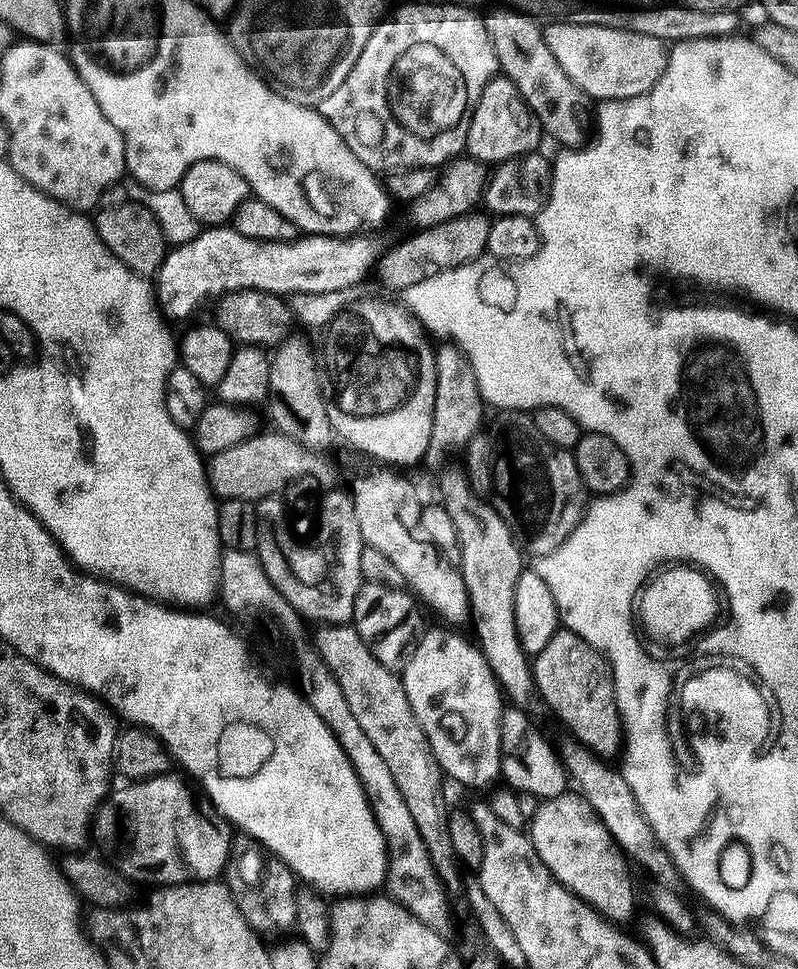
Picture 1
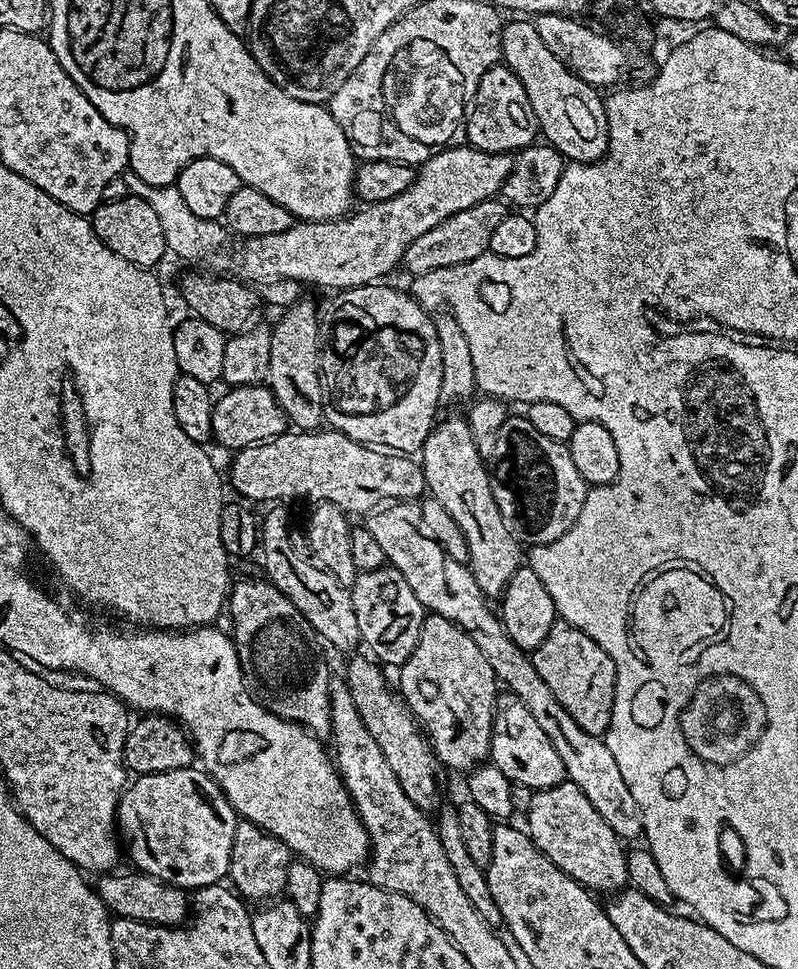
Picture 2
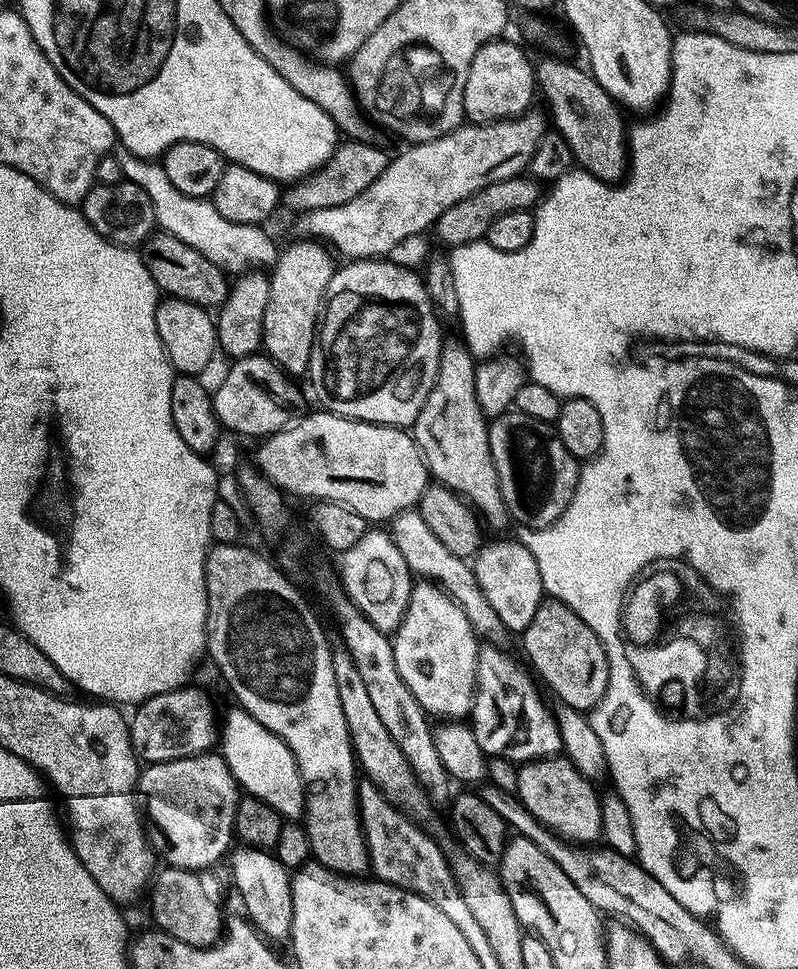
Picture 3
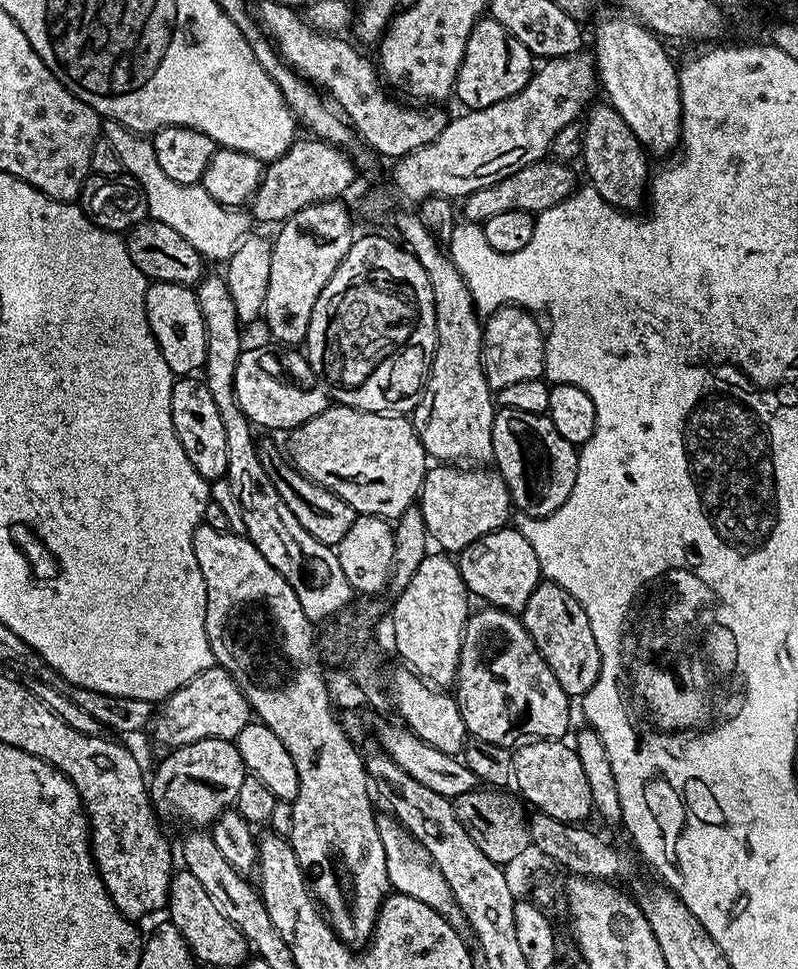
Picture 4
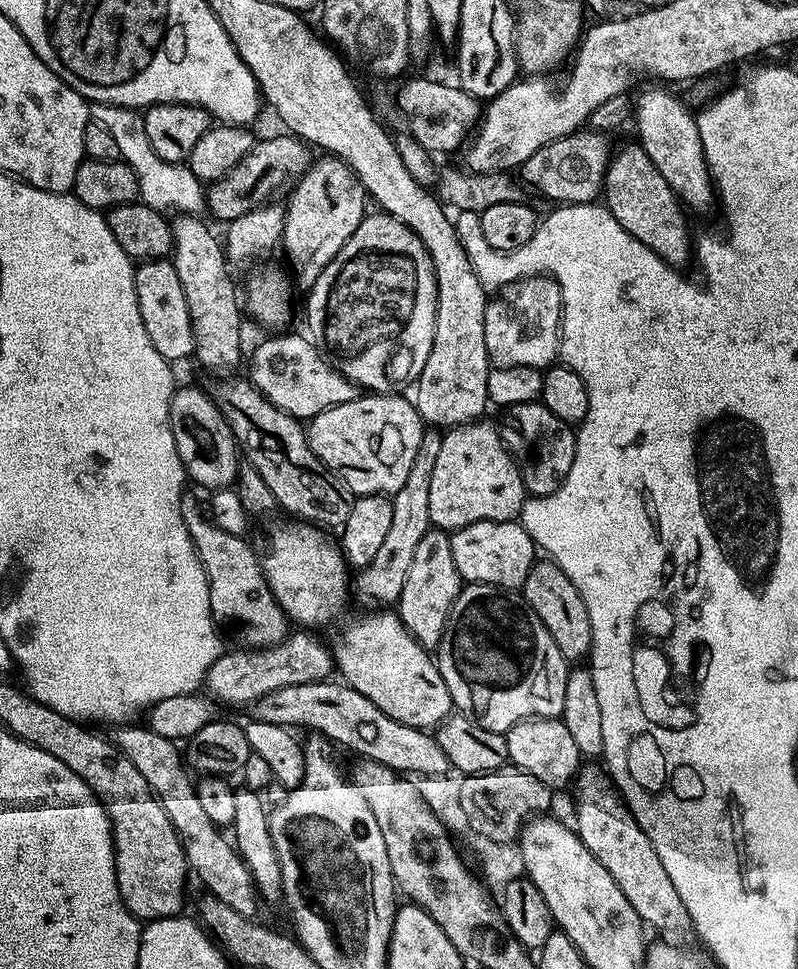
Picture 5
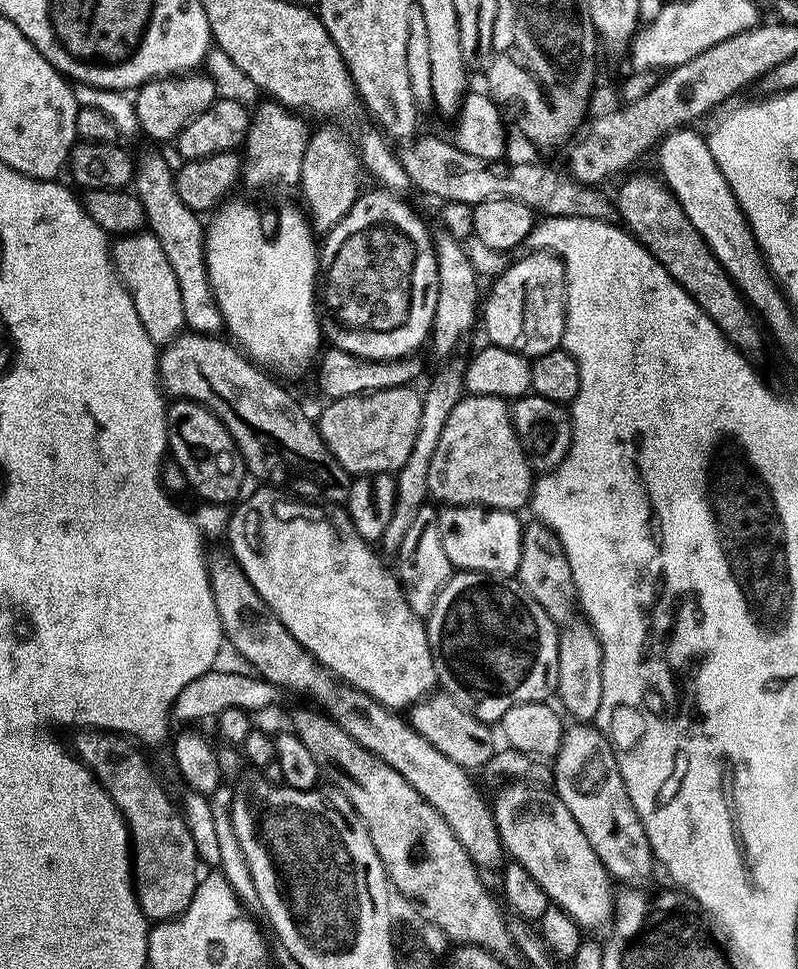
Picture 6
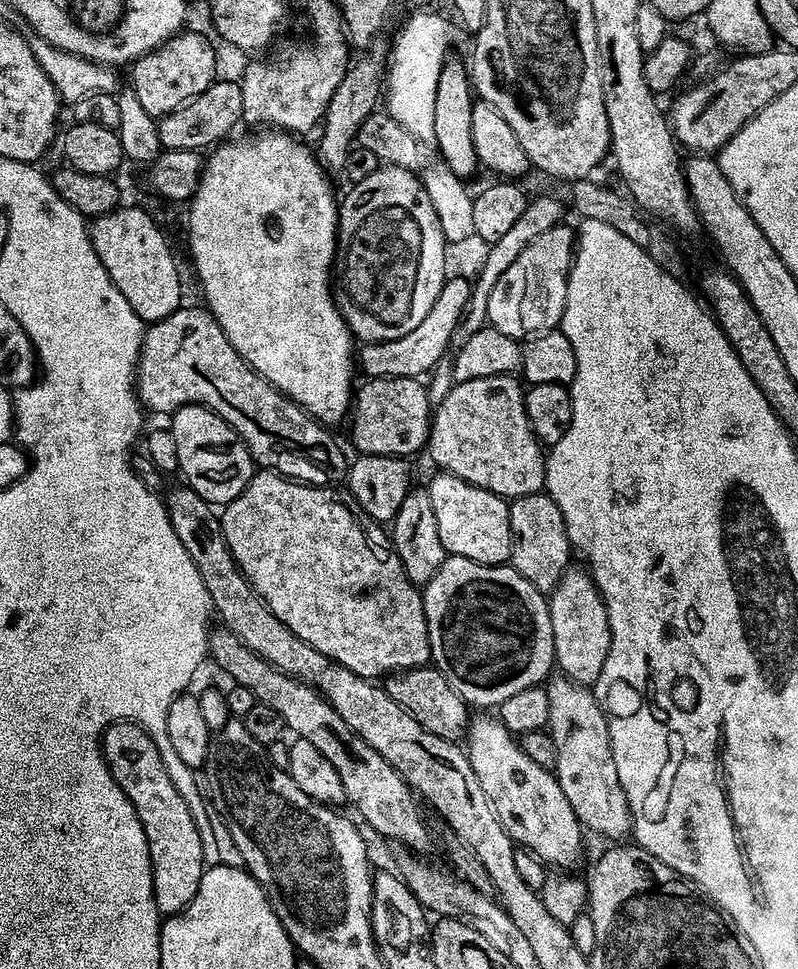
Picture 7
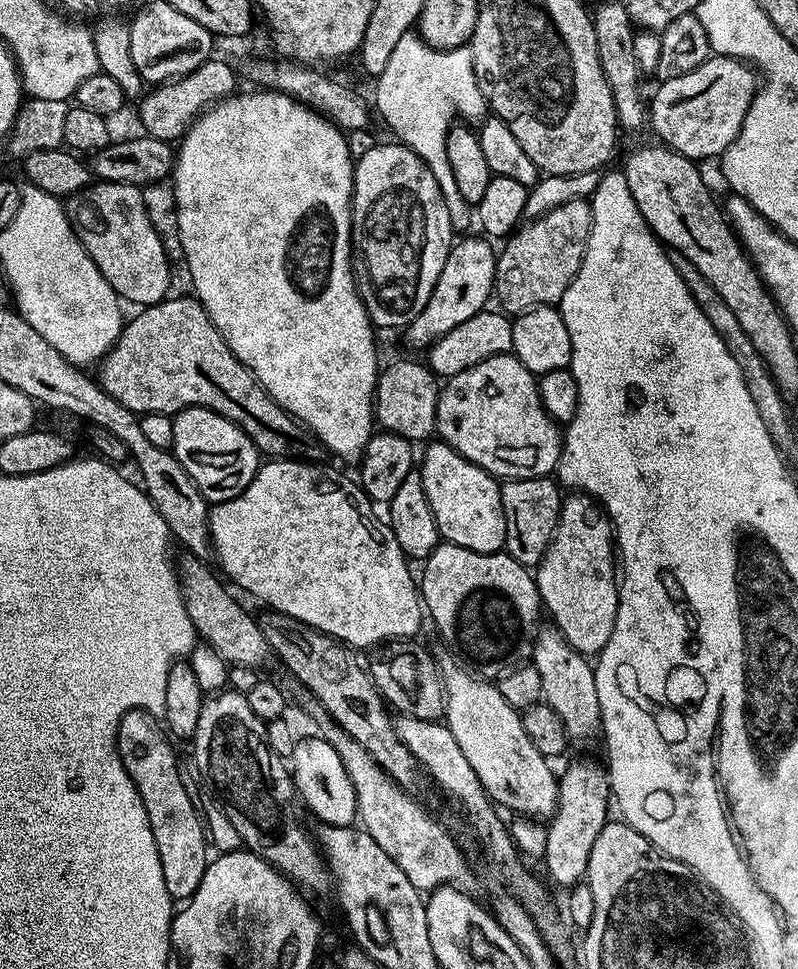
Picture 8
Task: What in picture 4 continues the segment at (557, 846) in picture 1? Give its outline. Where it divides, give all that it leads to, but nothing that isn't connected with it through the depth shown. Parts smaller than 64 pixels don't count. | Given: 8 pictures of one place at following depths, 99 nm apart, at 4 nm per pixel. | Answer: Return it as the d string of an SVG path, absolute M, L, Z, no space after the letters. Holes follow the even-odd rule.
M529 739L521 743L512 752L512 780L517 793L535 811L550 814L567 824L580 824L594 809L590 798L590 786L586 783L586 773L582 771L582 762L578 762L575 747L564 745L563 739L538 740Z

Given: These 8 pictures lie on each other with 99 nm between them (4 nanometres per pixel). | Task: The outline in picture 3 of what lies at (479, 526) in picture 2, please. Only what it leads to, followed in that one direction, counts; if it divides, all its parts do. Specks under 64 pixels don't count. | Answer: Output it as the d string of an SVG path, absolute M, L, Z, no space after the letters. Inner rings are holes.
M459 339L456 340L450 341L449 344L447 341L440 349L440 365L436 371L436 381L414 425L416 444L420 448L421 454L424 455L424 460L428 463L431 479L435 483L442 484L451 492L463 496L476 509L487 527L489 524L492 528L504 528L510 524L510 517L508 507L502 498L502 490L488 441L489 421L478 406L478 398L474 394L474 374L477 361L468 351L467 344Z

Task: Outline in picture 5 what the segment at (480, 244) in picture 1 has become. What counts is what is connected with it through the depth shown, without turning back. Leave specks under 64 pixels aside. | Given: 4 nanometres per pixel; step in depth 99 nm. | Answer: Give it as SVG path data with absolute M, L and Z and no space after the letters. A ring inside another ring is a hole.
M577 130L569 136L558 138L542 146L526 162L520 165L518 176L525 180L536 192L541 192L548 200L556 200L560 206L588 206L592 200L601 195L604 176L607 173L609 160L613 157L614 148L600 130Z

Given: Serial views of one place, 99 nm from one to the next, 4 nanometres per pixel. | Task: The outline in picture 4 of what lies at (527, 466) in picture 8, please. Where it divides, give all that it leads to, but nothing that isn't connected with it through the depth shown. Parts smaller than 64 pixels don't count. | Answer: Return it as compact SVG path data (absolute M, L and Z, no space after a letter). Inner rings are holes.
M432 466L420 487L418 507L425 520L431 543L448 554L459 554L466 546L509 523L508 508L513 507L506 482L499 472L480 466L465 470L460 466Z

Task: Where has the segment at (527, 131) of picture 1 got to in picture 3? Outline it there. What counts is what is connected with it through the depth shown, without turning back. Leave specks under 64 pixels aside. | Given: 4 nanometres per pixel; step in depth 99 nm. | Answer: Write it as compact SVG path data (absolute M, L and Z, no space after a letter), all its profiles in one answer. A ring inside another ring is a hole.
M497 38L490 41L478 54L474 62L470 62L470 70L464 87L464 115L473 124L491 124L494 120L507 120L524 115L533 107L532 95L536 96L538 85L533 61L516 44L511 44L508 38Z

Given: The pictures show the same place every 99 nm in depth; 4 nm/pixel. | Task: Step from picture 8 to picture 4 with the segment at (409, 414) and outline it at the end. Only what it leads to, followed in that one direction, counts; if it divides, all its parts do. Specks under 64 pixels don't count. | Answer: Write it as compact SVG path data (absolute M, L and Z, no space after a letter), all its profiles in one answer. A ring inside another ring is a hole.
M336 404L335 406L330 406L322 414L318 414L314 418L310 418L308 421L306 421L305 424L300 424L300 425L298 425L297 428L293 428L293 429L291 429L291 431L289 431L287 433L287 436L288 436L288 452L286 451L287 459L290 461L292 467L296 468L298 471L300 471L303 474L303 476L305 476L306 478L310 478L316 484L322 485L323 488L325 488L326 490L330 490L338 498L342 498L359 515L361 515L361 516L382 516L382 517L384 517L385 520L387 520L389 522L395 521L397 519L397 517L401 516L403 514L403 512L407 510L407 508L411 508L411 507L413 507L413 505L415 505L417 503L417 500L418 500L418 497L420 494L420 487L422 487L422 485L424 485L424 476L426 475L426 473L428 472L428 469L430 467L430 460L429 460L429 457L425 453L424 447L422 446L422 442L418 438L418 434L414 430L414 426L412 425L411 419L409 419L409 417L407 415L404 415L404 416L392 416L392 415L396 415L396 414L389 414L388 412L363 412L362 410L354 410L353 408L347 408L347 406L345 406L344 404Z

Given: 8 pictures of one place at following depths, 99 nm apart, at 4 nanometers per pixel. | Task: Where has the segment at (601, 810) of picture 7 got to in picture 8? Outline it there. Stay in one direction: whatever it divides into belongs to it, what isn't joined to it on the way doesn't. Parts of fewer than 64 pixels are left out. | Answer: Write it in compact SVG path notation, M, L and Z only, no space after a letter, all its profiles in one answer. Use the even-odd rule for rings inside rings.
M554 626L541 627L532 646L531 667L538 670L542 678L543 703L548 704L562 718L569 741L588 740L595 732L601 731L600 703L593 661L583 656Z

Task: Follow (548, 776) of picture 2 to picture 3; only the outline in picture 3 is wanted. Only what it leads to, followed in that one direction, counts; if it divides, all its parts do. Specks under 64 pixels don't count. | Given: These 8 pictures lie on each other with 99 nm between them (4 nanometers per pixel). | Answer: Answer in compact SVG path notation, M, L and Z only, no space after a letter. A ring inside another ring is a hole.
M500 646L481 647L478 654L476 700L472 704L470 727L485 757L531 762L555 757L561 751L556 719L549 705L544 705L533 673L521 664Z

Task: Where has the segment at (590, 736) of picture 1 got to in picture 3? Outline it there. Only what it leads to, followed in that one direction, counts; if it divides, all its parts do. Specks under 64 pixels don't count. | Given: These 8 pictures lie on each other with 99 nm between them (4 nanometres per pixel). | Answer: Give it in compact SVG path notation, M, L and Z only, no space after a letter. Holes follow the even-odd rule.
M555 598L544 599L538 606L538 614L534 614L534 622L530 622L522 634L522 640L531 671L542 684L544 679L543 687L548 687L559 703L585 714L600 705L608 685L606 650L598 634L594 634L574 610Z

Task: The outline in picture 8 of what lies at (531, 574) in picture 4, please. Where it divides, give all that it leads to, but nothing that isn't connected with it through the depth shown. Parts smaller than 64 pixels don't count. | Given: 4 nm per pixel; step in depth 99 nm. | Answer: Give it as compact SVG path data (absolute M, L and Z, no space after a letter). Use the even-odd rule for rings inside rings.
M435 443L427 445L429 448L424 452L424 461L421 464L419 461L418 471L422 478L422 486L426 490L426 498L430 502L430 510L434 510L434 518L441 537L447 543L466 546L466 550L478 550L482 554L501 551L506 542L506 514L502 510L497 477L482 470L474 462L462 458L462 454L458 454L449 444Z

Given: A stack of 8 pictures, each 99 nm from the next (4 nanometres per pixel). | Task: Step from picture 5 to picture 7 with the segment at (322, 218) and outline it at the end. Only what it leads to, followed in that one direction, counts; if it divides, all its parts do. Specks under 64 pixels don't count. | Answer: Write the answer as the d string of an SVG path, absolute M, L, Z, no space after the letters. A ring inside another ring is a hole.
M364 56L360 61L349 67L348 73L338 82L338 90L328 103L328 109L324 112L322 121L322 134L316 145L318 161L325 169L344 168L348 164L348 151L354 148L356 132L362 126L362 122L372 112L377 111L382 100L382 89L386 84L386 64L376 56Z

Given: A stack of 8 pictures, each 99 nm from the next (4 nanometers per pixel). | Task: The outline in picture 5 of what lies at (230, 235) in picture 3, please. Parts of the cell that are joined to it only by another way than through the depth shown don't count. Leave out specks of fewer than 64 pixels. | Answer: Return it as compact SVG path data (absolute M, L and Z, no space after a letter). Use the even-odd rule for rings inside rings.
M92 104L90 108L91 123L102 126L114 134L120 151L120 159L129 164L140 183L139 199L167 213L173 208L176 214L200 214L206 208L206 188L202 181L184 164L167 164L158 154L154 154L154 146L150 146L150 138L146 138L144 117L137 109L123 108L113 104Z

